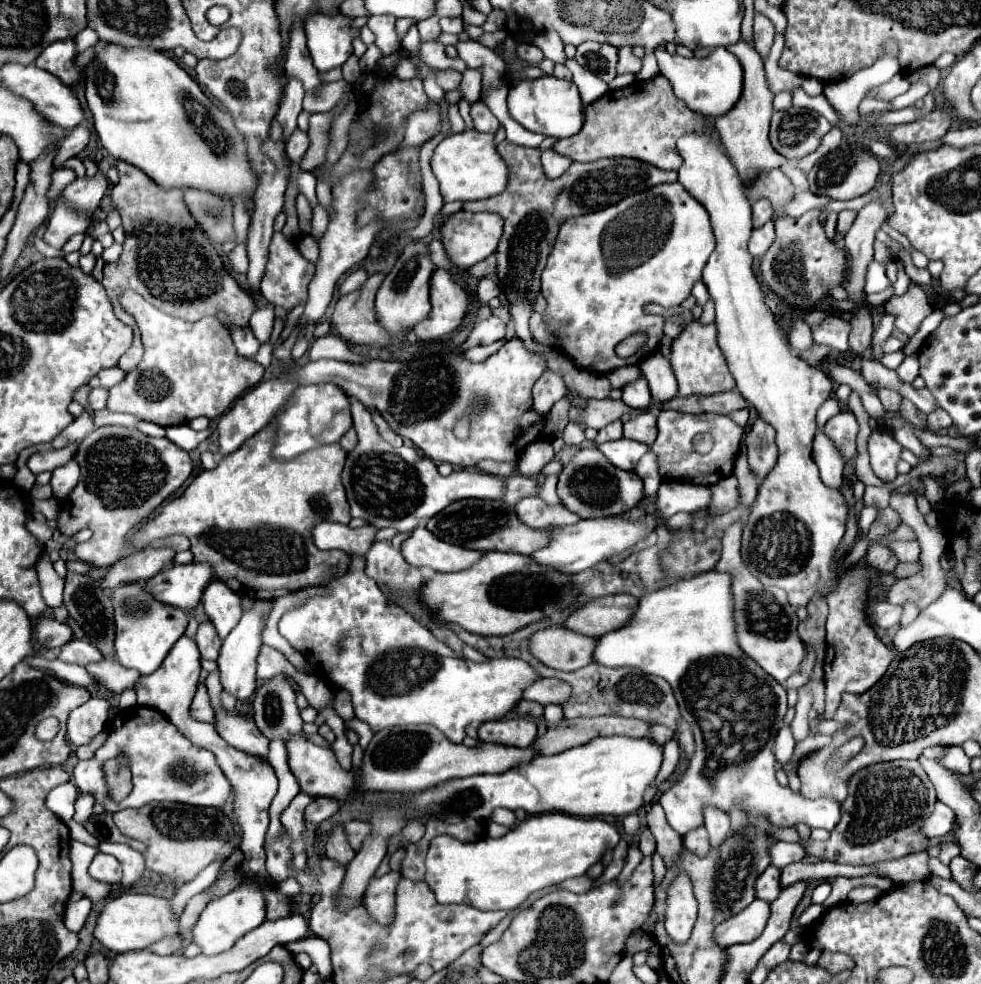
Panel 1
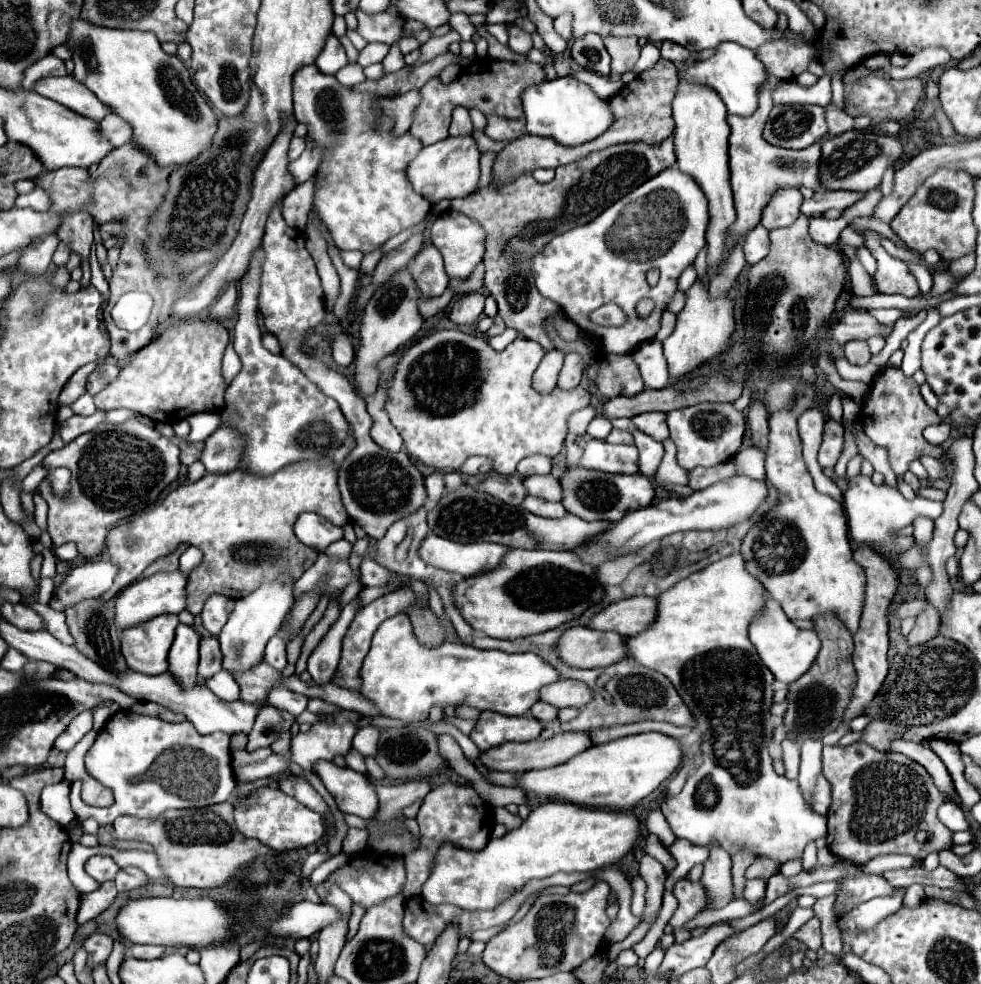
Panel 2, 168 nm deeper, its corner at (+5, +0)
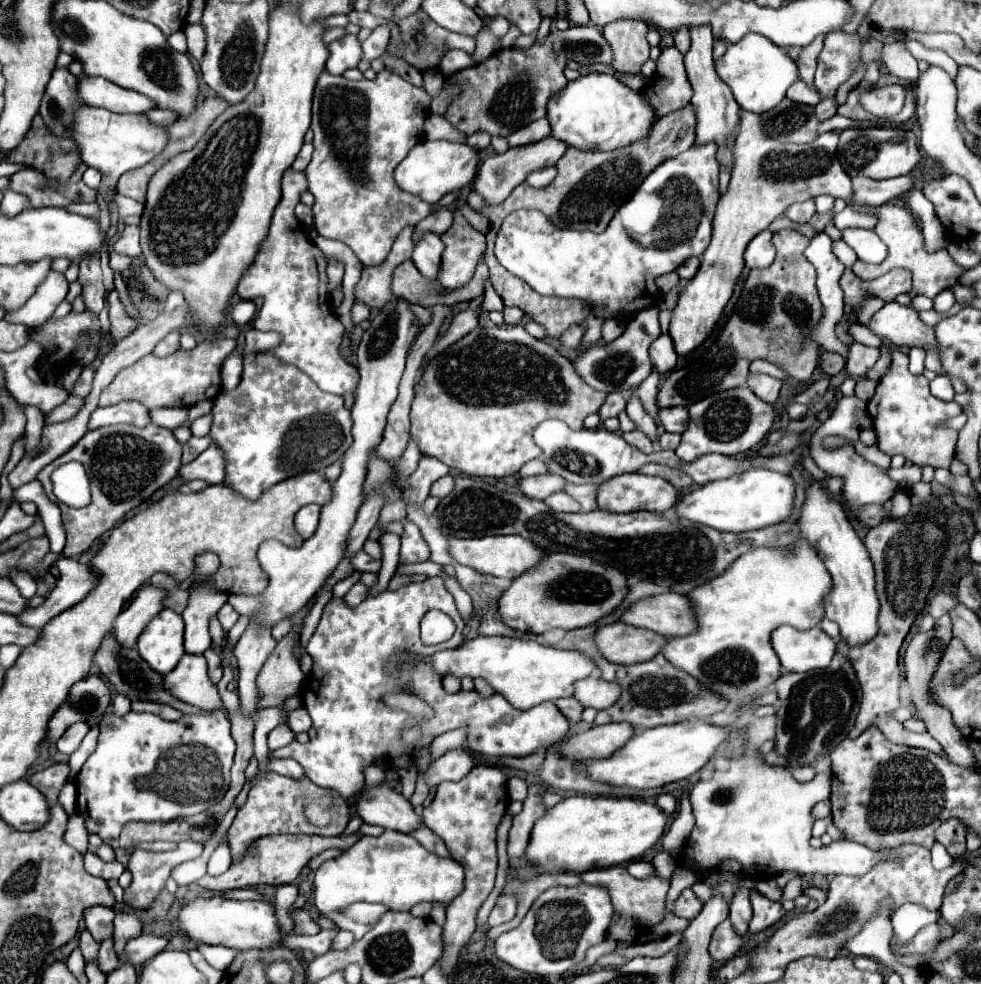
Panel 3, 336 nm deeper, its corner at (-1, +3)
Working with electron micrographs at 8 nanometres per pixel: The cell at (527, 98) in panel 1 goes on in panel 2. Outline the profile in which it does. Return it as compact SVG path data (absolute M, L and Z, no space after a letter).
M572 76L546 80L538 86L528 88L522 94L522 106L526 114L526 130L528 134L548 136L564 146L578 146L592 142L602 136L614 122L608 100L600 98L588 84L578 82Z

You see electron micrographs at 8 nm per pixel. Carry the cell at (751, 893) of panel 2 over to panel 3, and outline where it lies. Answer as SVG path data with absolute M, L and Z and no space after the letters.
M758 891L750 893L750 901L752 901L752 909L754 909L750 929L748 929L750 933L758 933L758 931L770 927L772 923L776 923L778 919L784 917L784 907L780 903L776 903L776 901L766 899Z

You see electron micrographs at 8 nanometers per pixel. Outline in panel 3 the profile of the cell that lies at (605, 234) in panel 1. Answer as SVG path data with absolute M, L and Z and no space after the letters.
M708 143L704 147L690 147L688 151L684 151L682 155L674 157L674 159L668 159L666 163L662 163L662 167L654 169L648 179L638 187L638 191L634 193L634 197L616 211L614 219L608 223L606 231L604 233L592 233L592 231L572 231L572 229L556 229L548 219L546 215L542 215L540 211L514 211L510 213L504 223L500 225L500 231L498 231L498 237L496 237L496 247L494 247L494 253L500 261L500 265L504 265L512 275L524 279L534 291L542 293L542 295L556 295L556 297L576 297L576 299L582 299L586 303L590 303L590 307L602 307L606 319L630 319L634 317L636 313L640 313L642 309L648 309L650 305L658 305L660 299L662 299L662 293L658 291L658 287L654 287L652 283L656 283L656 277L658 277L658 269L676 269L678 263L686 257L692 257L692 255L702 255L702 251L708 247L710 243L710 235L712 235L712 219L714 219L714 211L716 211L716 203L720 199L718 195L718 161L714 159L716 155L716 149L714 149L714 143Z

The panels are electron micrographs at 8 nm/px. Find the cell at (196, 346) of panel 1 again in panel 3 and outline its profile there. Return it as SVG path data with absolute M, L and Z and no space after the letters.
M222 339L222 341L200 341L192 351L176 351L170 357L156 357L146 355L134 365L122 369L110 387L106 387L98 399L100 407L116 405L120 401L138 401L148 409L156 407L194 407L200 401L212 401L222 391L220 381L220 369L224 359L234 351L236 341L234 339Z

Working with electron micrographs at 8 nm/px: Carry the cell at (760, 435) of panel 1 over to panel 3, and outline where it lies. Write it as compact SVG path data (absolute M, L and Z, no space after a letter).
M750 375L748 377L748 387L762 401L774 403L778 399L778 393L780 393L782 383L780 383L780 379L774 379L774 377L768 377L768 375Z

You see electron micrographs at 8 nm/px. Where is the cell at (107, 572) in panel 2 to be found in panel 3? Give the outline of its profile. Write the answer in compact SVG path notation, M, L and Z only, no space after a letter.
M60 557L56 565L60 569L60 579L54 591L42 605L26 609L22 615L18 615L22 623L42 629L50 619L80 603L98 585L98 571L94 571L90 565L82 565L70 557Z

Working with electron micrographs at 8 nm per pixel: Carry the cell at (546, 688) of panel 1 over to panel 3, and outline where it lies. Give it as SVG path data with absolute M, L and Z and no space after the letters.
M590 675L574 683L574 699L578 699L584 707L606 709L620 695L620 687L616 683L608 683L598 675Z

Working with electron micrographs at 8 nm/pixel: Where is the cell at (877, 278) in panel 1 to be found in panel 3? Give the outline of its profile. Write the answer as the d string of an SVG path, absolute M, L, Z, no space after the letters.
M844 229L844 241L856 251L864 263L882 263L886 259L886 245L870 229Z

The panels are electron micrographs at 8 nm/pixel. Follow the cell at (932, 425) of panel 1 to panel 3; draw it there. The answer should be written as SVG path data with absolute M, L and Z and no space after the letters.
M938 375L936 379L930 381L930 391L934 397L942 399L942 401L952 401L954 399L954 389L950 385L950 379L944 375Z

